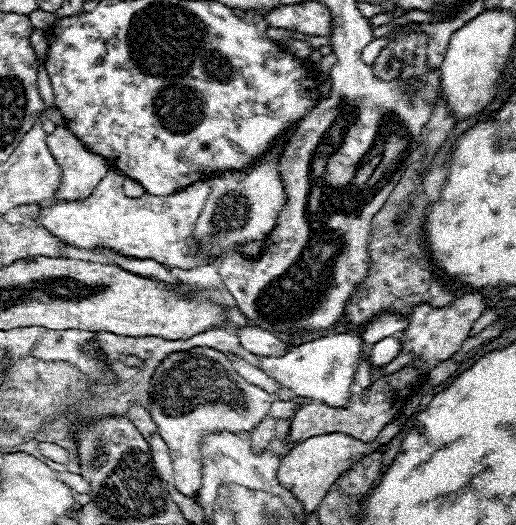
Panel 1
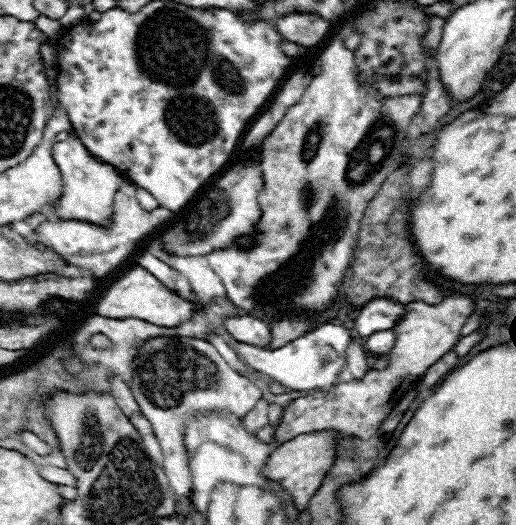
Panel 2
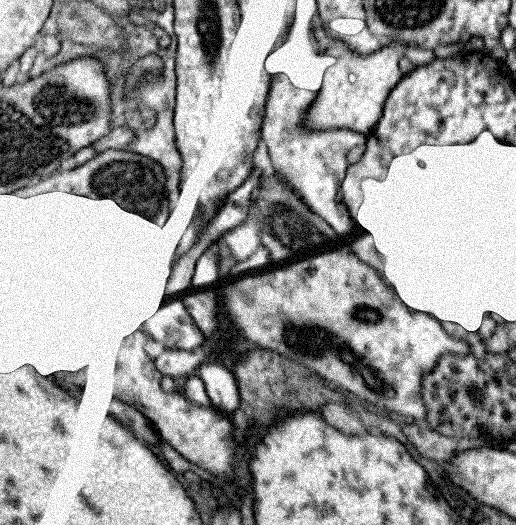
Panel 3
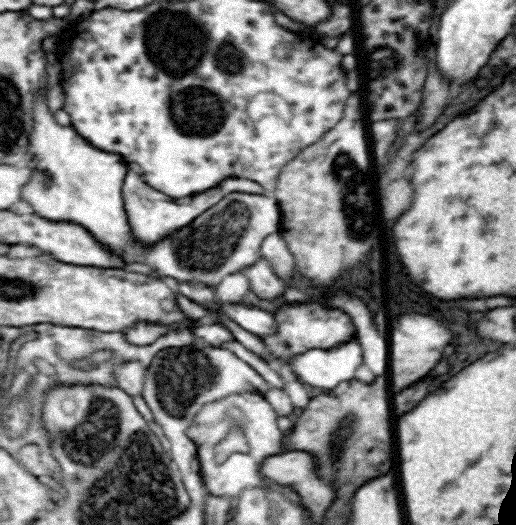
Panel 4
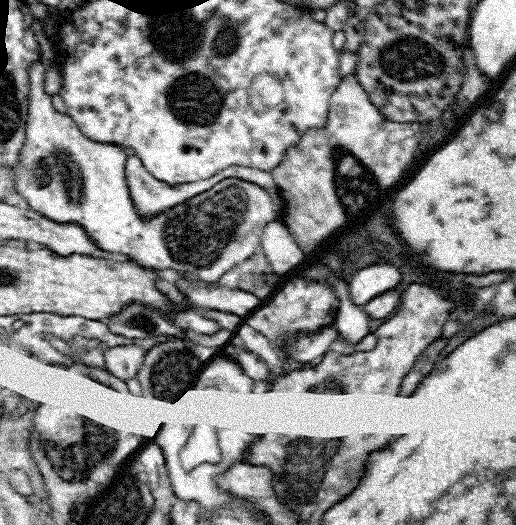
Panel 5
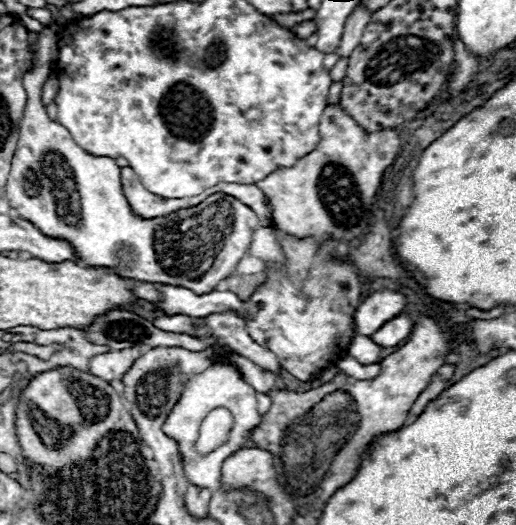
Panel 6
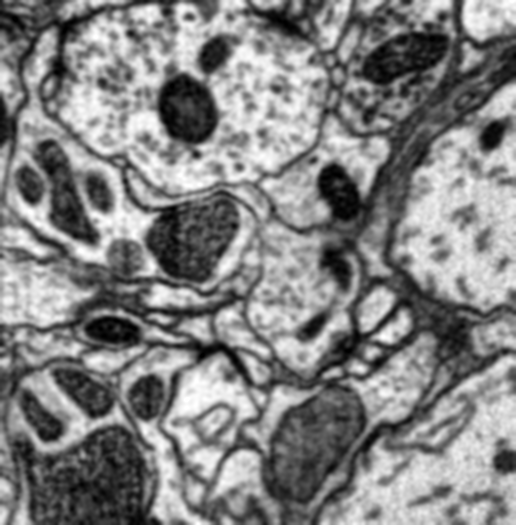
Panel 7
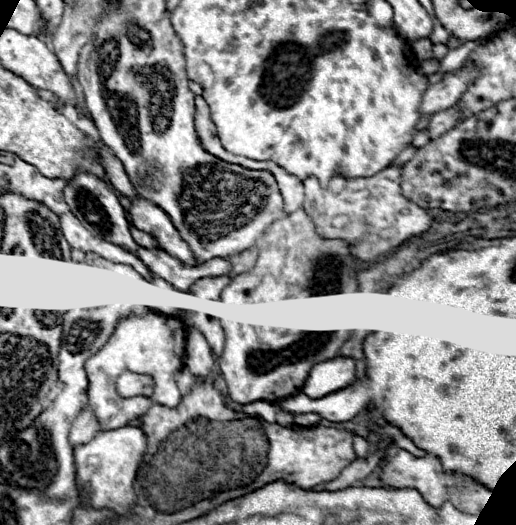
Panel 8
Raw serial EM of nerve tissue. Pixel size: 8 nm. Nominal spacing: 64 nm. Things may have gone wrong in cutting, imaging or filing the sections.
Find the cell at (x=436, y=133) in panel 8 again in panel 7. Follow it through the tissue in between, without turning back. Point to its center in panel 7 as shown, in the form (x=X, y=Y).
(x=348, y=45)

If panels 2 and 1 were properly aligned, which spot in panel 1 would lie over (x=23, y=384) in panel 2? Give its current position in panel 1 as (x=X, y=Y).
(x=38, y=400)

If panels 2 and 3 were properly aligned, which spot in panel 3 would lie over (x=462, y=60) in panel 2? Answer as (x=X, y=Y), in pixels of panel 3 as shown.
(x=474, y=467)

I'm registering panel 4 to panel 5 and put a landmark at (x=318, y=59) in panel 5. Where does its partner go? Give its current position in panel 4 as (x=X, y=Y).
(x=326, y=84)

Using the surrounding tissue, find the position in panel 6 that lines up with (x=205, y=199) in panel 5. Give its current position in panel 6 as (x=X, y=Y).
(x=195, y=215)

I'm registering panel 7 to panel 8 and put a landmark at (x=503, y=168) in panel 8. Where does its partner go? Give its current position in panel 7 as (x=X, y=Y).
(x=417, y=59)

